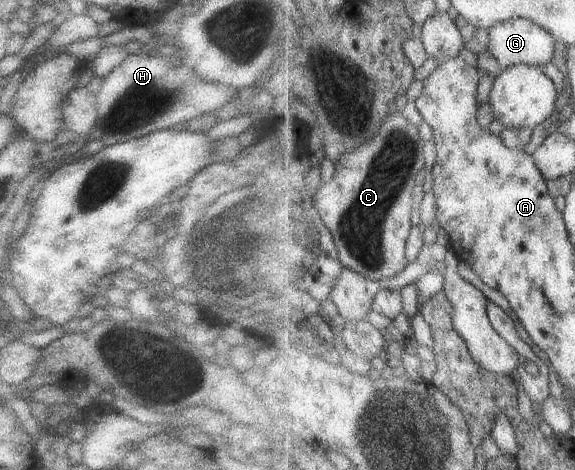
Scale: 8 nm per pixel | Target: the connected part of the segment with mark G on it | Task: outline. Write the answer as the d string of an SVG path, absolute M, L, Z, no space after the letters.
M517 18L495 24L489 31L489 51L500 67L507 69L519 64L543 67L553 62L558 41L556 37L530 19Z

